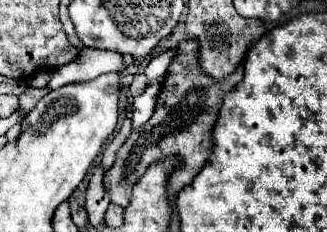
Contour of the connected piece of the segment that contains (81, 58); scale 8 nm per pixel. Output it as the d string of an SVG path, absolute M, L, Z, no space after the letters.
M83 47L83 51L71 63L67 63L51 73L47 89L53 91L53 89L59 89L67 83L95 79L95 77L109 73L109 71L125 73L125 69L127 69L127 65L125 65L121 53Z

